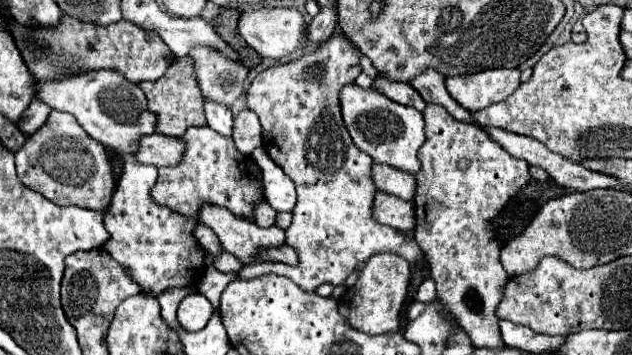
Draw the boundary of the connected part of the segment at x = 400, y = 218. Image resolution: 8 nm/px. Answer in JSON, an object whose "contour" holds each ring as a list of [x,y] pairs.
{"contour":[[[378,191],[374,197],[374,205],[372,205],[372,217],[374,221],[406,231],[406,229],[414,229],[416,219],[414,219],[414,203],[412,201],[404,201],[400,197],[394,197],[390,193]]]}

